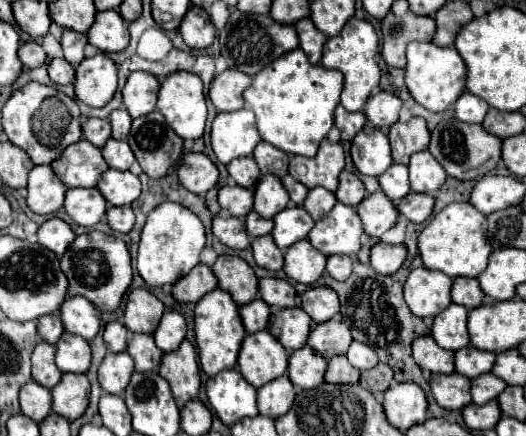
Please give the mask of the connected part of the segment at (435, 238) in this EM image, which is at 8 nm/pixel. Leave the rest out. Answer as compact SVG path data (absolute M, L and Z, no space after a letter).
M450 203L444 207L434 219L424 227L424 231L418 237L418 251L420 259L426 269L438 271L444 269L448 277L476 277L480 271L486 269L488 255L492 247L486 243L482 223L486 217L476 211L474 205L470 203Z

